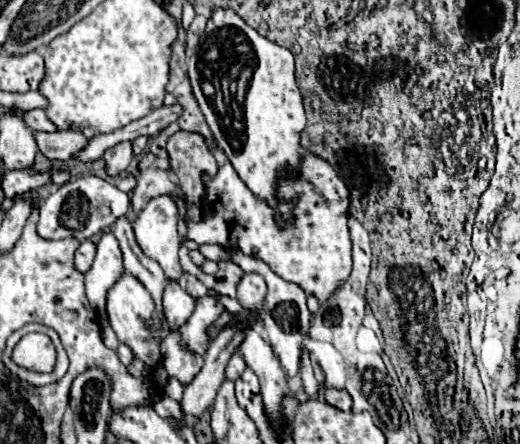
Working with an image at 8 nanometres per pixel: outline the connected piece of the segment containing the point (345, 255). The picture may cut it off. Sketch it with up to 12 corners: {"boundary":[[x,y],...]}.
{"boundary":[[302,149],[292,225],[226,161],[204,175],[196,243],[262,259],[318,303],[352,269],[350,191]]}

